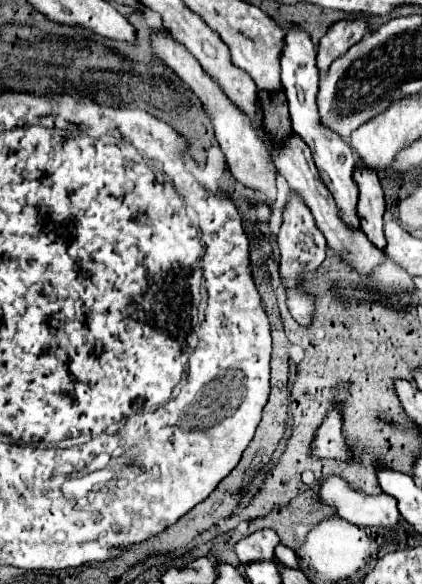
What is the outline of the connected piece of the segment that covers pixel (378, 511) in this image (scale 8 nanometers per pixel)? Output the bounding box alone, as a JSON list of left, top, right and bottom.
[318,475,400,527]

